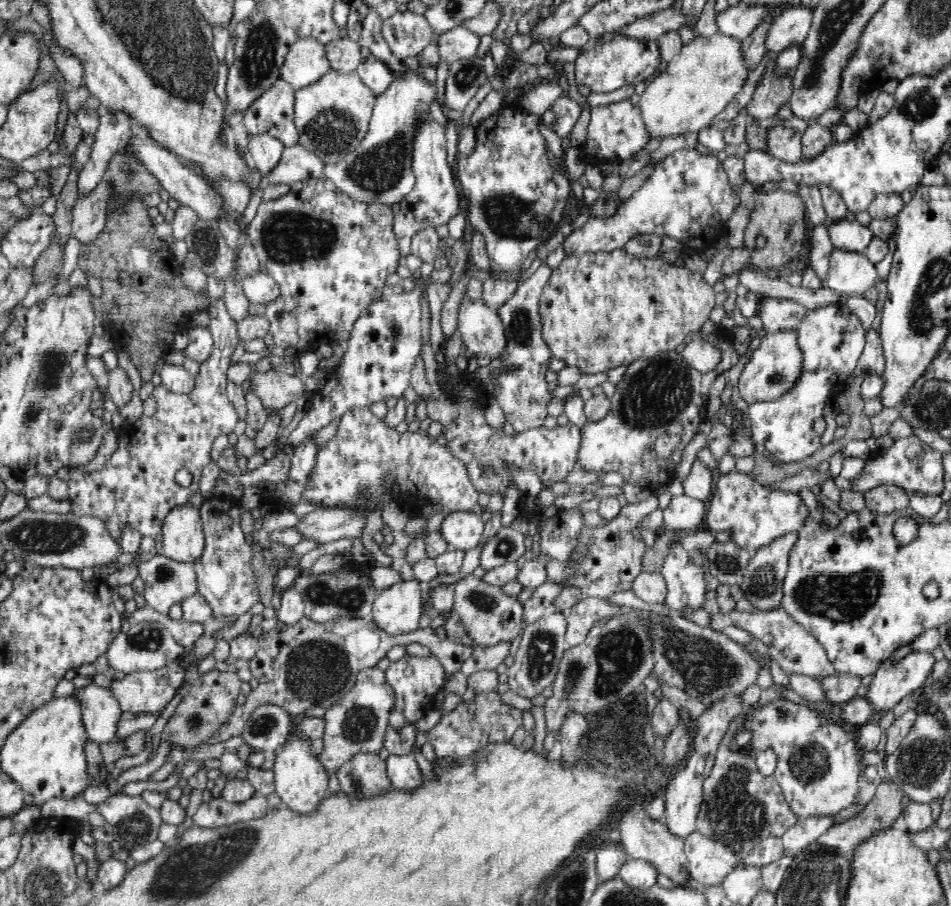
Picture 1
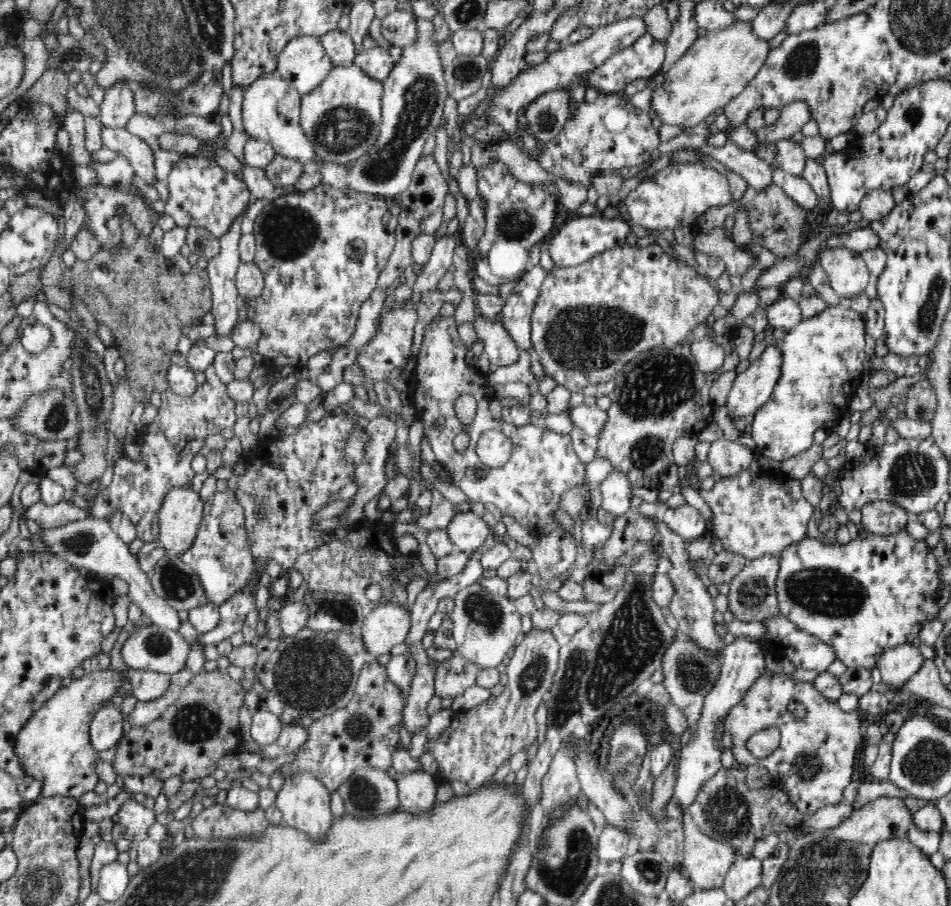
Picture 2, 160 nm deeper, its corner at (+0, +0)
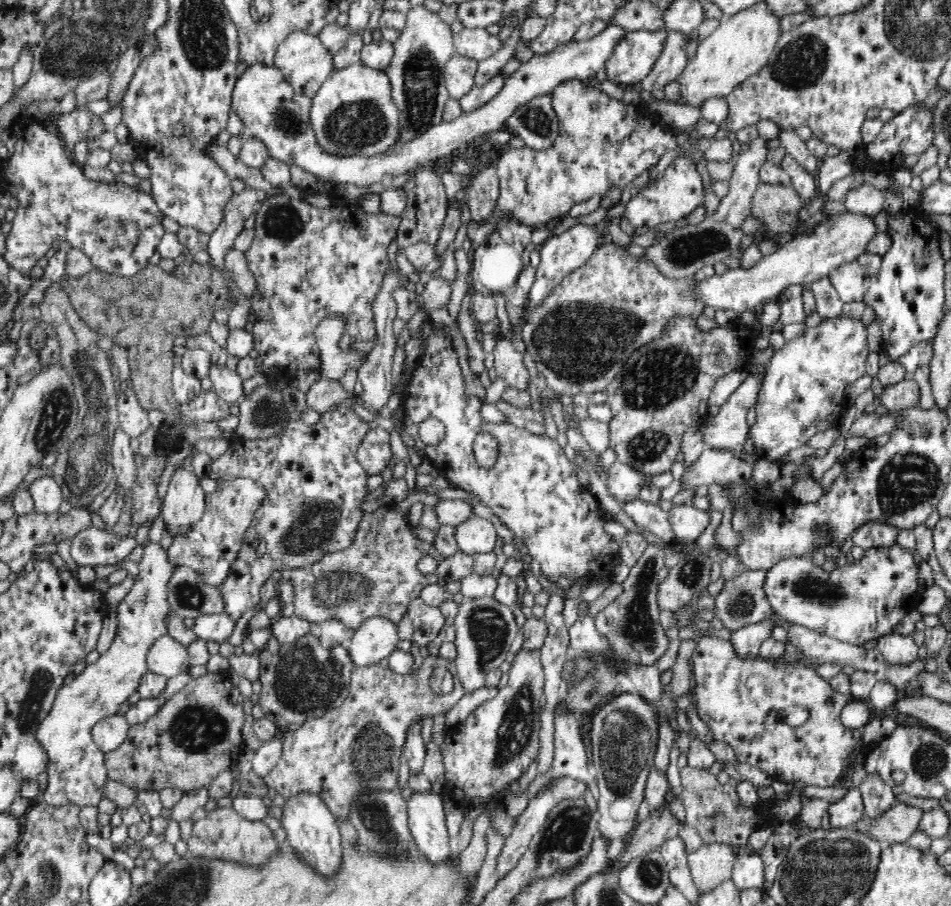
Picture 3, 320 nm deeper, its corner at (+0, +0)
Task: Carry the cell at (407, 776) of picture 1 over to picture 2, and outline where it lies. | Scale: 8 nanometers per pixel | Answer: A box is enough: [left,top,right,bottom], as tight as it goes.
[396,772,437,813]

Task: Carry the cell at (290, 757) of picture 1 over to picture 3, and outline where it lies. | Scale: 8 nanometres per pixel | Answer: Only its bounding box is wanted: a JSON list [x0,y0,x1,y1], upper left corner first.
[281,793,342,879]

